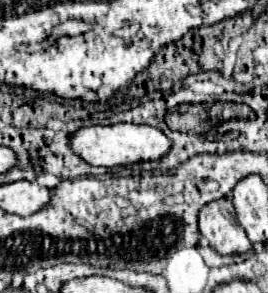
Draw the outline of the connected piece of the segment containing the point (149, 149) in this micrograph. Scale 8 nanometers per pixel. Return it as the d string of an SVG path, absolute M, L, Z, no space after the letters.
M111 124L111 126L87 126L73 132L69 138L71 150L83 158L91 166L121 166L121 164L133 164L141 160L157 160L171 148L169 138L147 124Z

